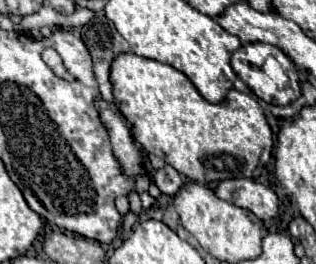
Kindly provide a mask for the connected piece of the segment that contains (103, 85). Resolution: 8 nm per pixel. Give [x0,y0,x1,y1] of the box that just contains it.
[81,18,129,106]

